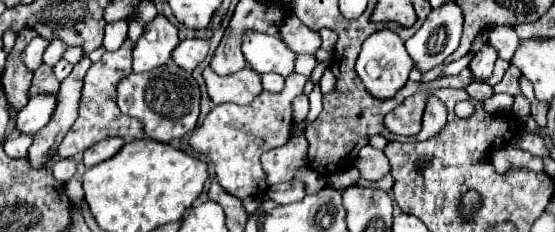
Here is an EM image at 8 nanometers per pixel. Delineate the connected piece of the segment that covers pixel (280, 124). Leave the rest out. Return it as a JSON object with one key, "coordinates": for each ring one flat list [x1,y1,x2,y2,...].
{"coordinates":[[295,73,285,79,285,89,281,93,263,91,251,105,215,105,201,127,191,133,189,145,197,153,203,153,211,159,217,181,227,193,235,195,237,199,245,199,267,191,267,175,261,167,261,155,275,147,283,147,291,139,291,103,297,95,303,93,305,81,305,75]]}

